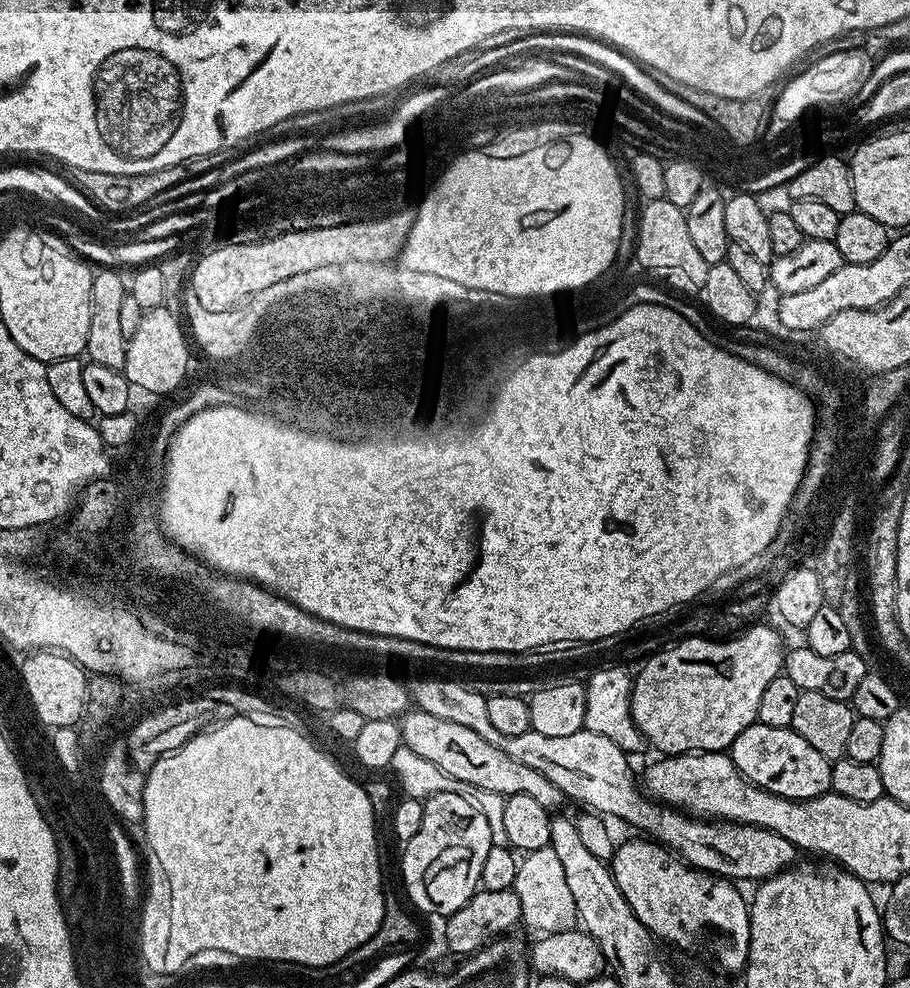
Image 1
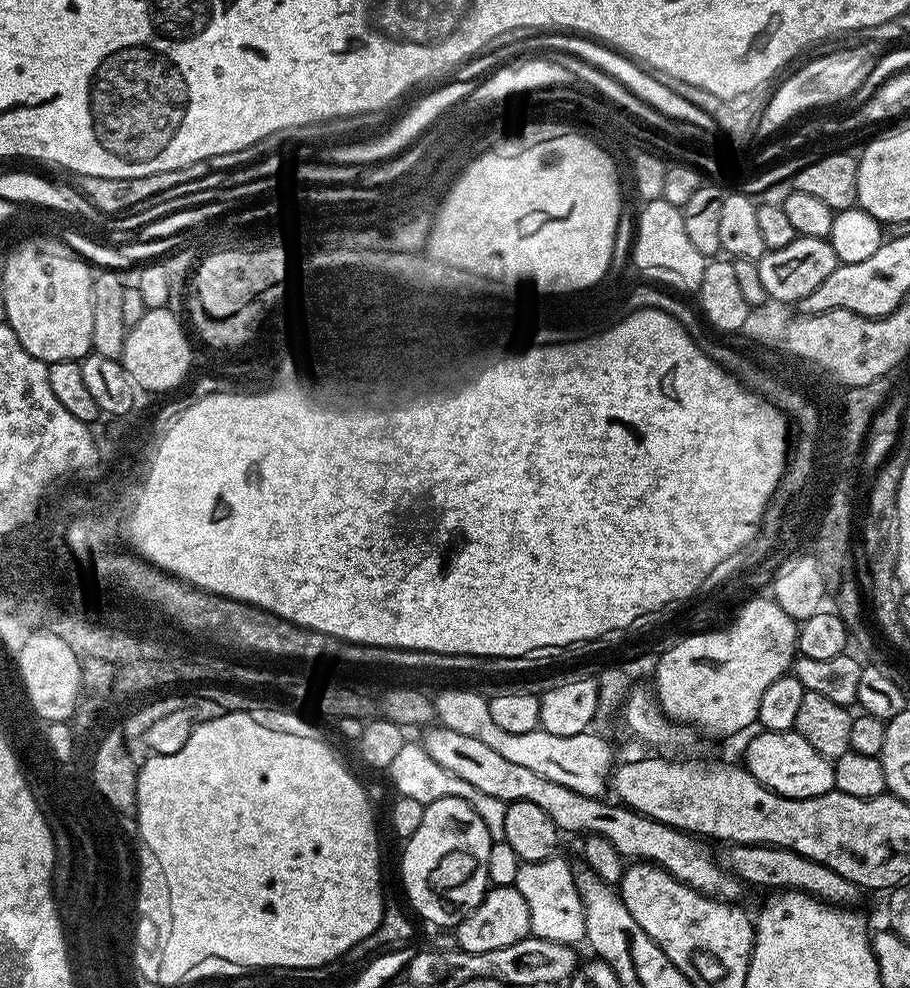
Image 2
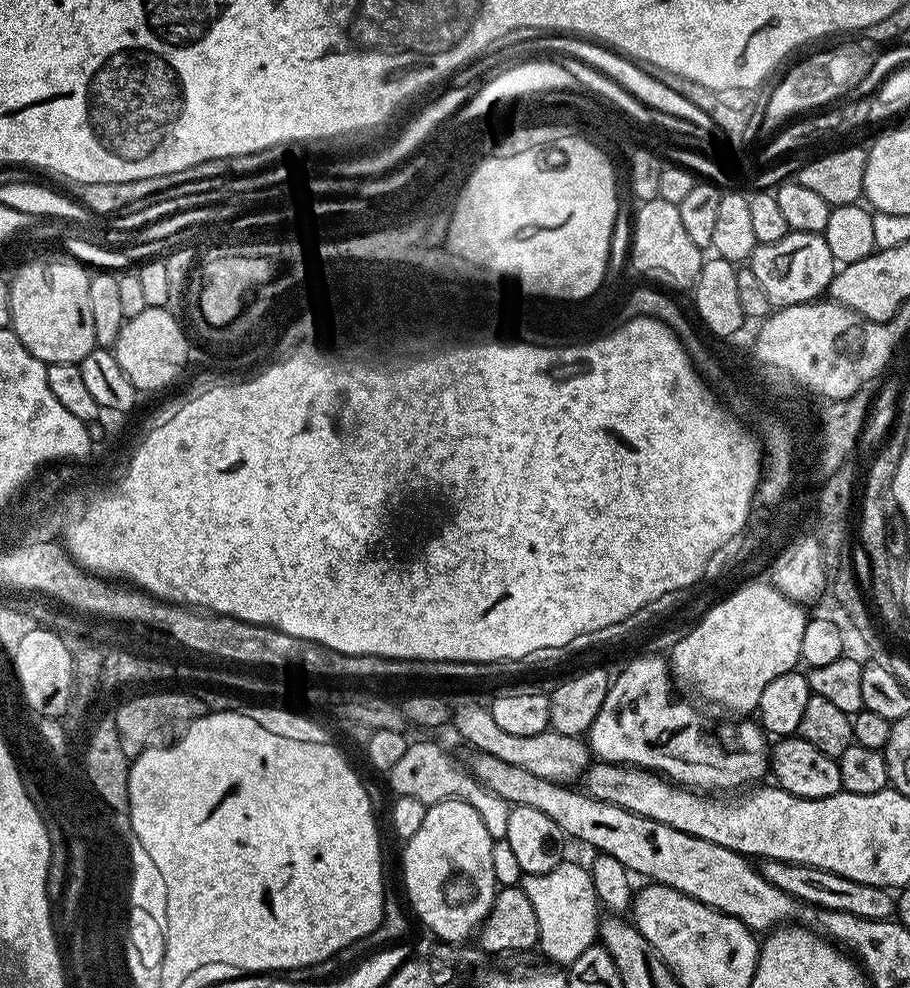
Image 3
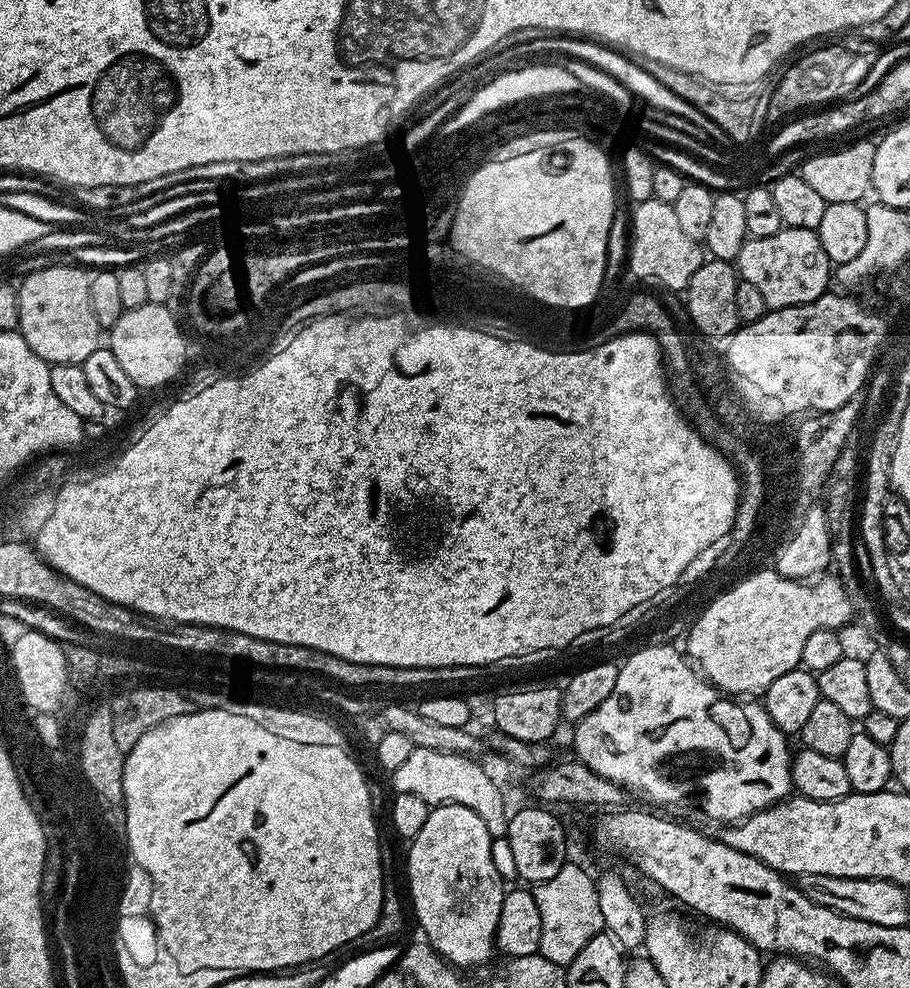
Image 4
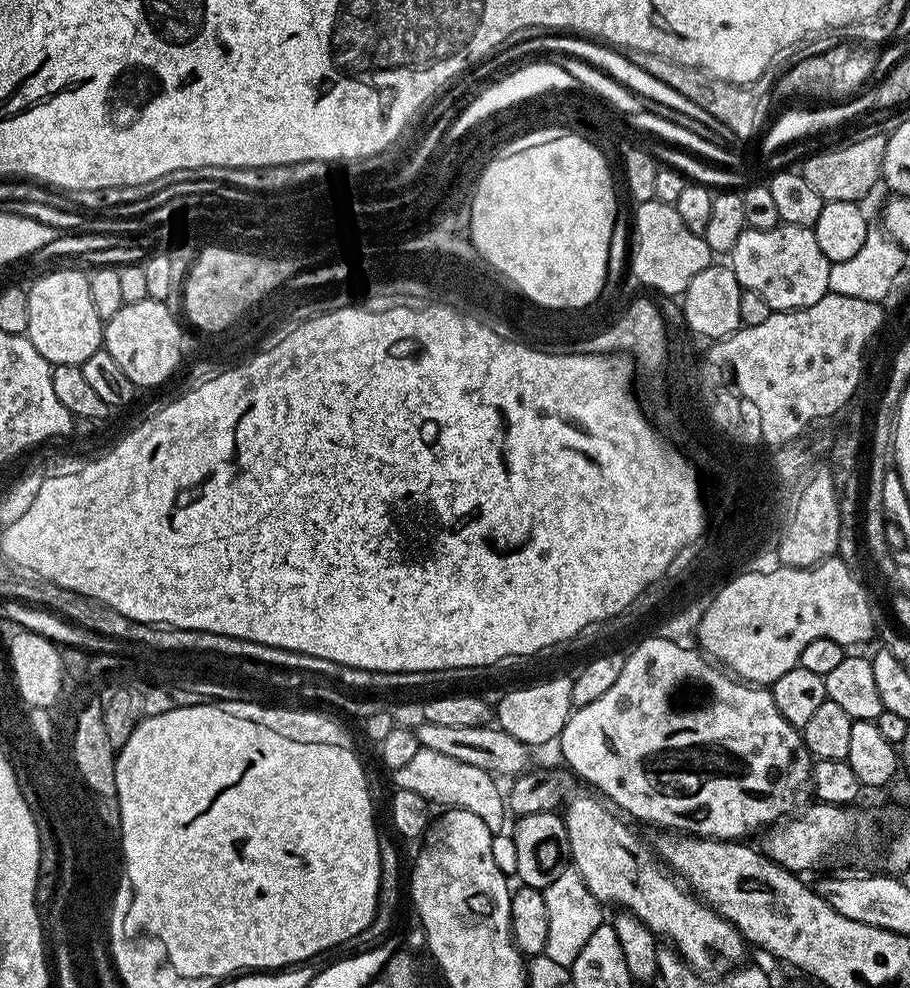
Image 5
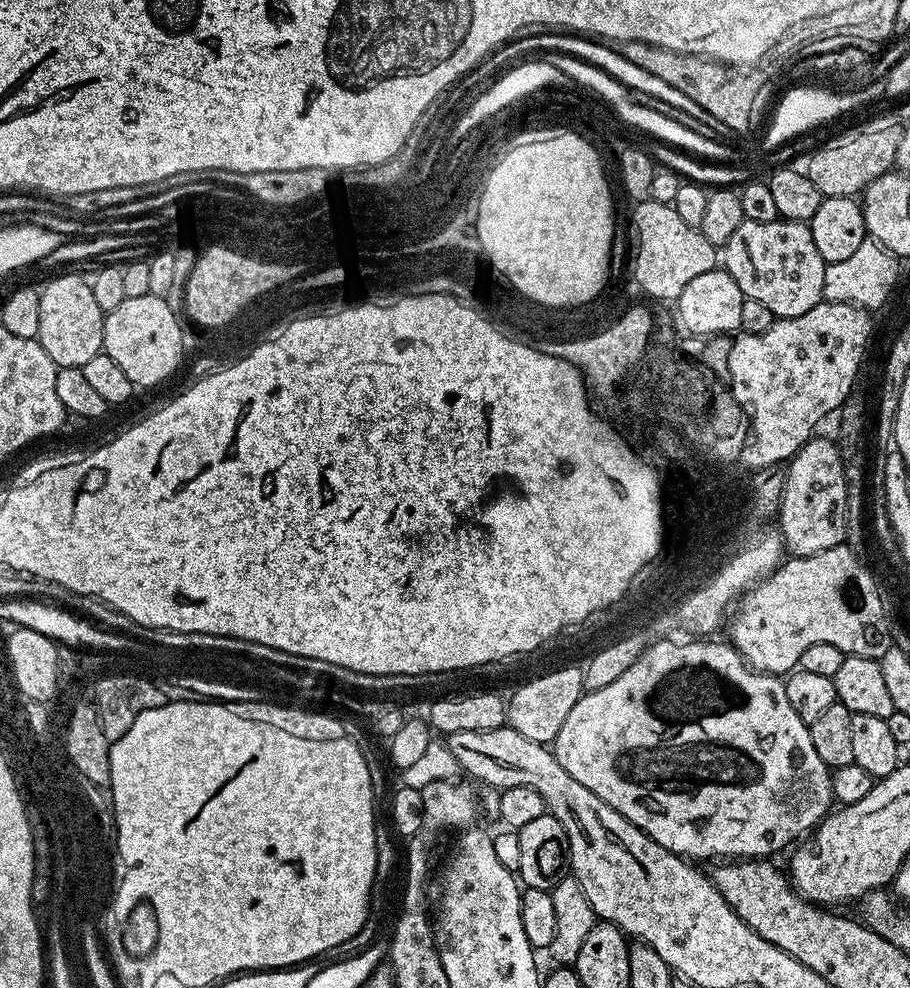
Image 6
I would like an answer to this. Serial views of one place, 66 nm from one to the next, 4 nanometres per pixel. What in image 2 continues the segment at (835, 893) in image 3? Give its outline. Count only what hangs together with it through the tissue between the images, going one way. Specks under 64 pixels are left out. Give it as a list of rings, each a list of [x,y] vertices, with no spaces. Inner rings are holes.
[[[734,844],[725,849],[725,852],[718,856],[721,865],[745,885],[768,888],[764,890],[805,892],[826,904],[837,906],[856,906],[862,896],[862,890],[857,884],[850,882],[850,878],[834,874],[834,870],[798,854],[793,848],[779,848],[769,844]]]

